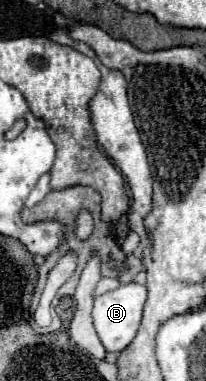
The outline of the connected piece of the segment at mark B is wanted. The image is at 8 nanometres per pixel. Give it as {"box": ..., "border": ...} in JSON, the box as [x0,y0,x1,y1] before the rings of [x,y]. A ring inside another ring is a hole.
{"box":[92,282,146,354],"border":[[[136,282],[122,284],[122,286],[102,294],[94,300],[92,320],[94,320],[94,328],[98,332],[98,338],[100,338],[102,346],[106,348],[106,352],[118,354],[134,340],[134,336],[138,332],[138,326],[140,326],[144,302],[146,302],[146,286],[136,284]]]}

